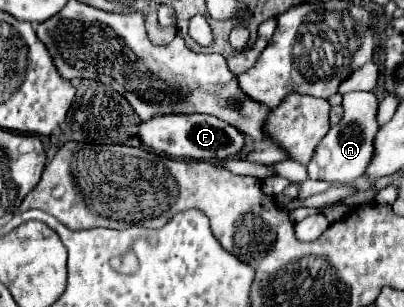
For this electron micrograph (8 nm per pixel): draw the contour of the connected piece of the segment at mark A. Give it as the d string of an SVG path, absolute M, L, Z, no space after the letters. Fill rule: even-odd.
M346 93L342 101L342 119L338 125L330 127L326 137L316 145L314 157L308 163L308 177L310 179L322 179L328 183L340 183L348 185L354 179L362 177L364 171L368 169L368 163L372 163L372 151L374 151L374 137L376 131L380 129L376 121L376 111L378 111L378 97L376 93Z

